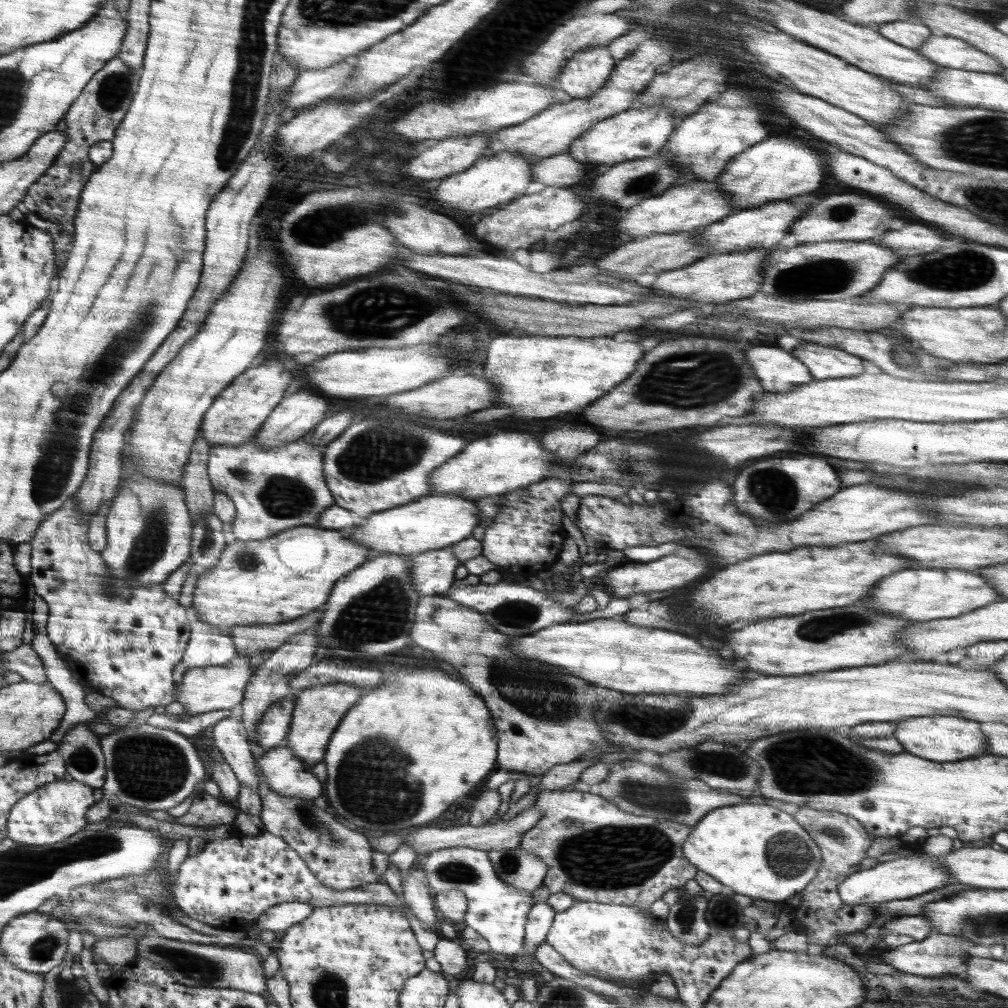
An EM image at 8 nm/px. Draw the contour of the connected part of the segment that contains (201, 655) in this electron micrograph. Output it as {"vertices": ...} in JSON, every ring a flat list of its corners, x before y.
{"vertices":[[192,607,189,608,189,614,192,617,193,636,185,660,175,670,177,685,184,681,185,674,190,669,230,665,239,653,232,634,204,621]]}

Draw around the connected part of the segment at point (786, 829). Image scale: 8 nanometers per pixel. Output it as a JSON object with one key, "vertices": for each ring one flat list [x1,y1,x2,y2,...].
{"vertices":[[736,804,722,810,714,810,710,818,702,818,698,826,684,844,685,857,693,863,698,871,704,871,722,884,730,886,736,894,746,894,750,898,762,898,766,901,789,903,788,896,804,891,804,888,816,878,822,856,818,845,809,836,809,832,793,816,780,812,772,806,760,804]]}

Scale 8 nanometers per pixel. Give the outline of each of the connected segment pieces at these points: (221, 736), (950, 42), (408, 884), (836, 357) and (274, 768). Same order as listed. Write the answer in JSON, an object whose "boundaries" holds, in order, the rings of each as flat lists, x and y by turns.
{"boundaries":[[[240,706,233,710,232,715,221,720,212,727,212,735,217,748,223,753,227,762,237,771,241,785,248,785,259,791,260,778,256,772,255,760,250,752,248,739,240,731,243,713]],[[932,33,930,38,918,47,916,50,941,67,996,74,1004,72,996,57,952,35]],[[411,869,411,873,401,880,401,884,408,910,421,922,423,928,439,932,434,898,422,876,415,869]],[[802,342,800,346,794,348,794,354,798,354,798,358,802,358,802,362,810,366,810,370,814,370,816,380,858,376,864,372,864,360,860,360,858,355,852,356,838,348]],[[285,744,268,750,259,759,258,769,264,781,281,795,314,801,324,790,322,782,312,774,312,768]]]}

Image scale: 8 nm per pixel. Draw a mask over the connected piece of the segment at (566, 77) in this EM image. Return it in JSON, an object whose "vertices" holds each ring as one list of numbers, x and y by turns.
{"vertices":[[606,45,582,49,568,59,560,70,560,88,573,99,585,99,594,96,614,68,614,58]]}

